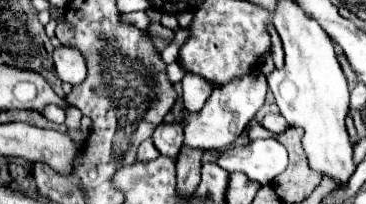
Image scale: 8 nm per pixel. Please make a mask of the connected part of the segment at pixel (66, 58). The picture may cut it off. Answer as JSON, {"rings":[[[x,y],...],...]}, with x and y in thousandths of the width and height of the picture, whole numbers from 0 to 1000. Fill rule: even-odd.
{"rings":[[[194,221],[150,230],[145,299],[150,299],[150,348],[167,397],[183,397],[194,417],[216,417],[227,397],[238,328],[232,328],[232,289],[216,260],[216,240]]]}

